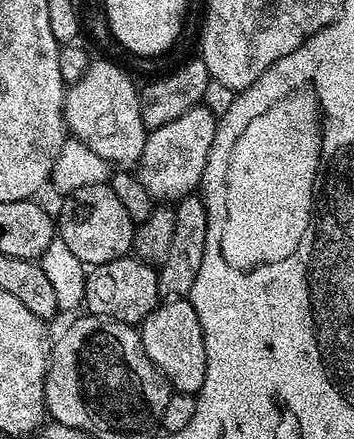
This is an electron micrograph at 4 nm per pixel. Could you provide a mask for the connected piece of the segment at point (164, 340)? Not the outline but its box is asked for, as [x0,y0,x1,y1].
[140,298,206,395]

